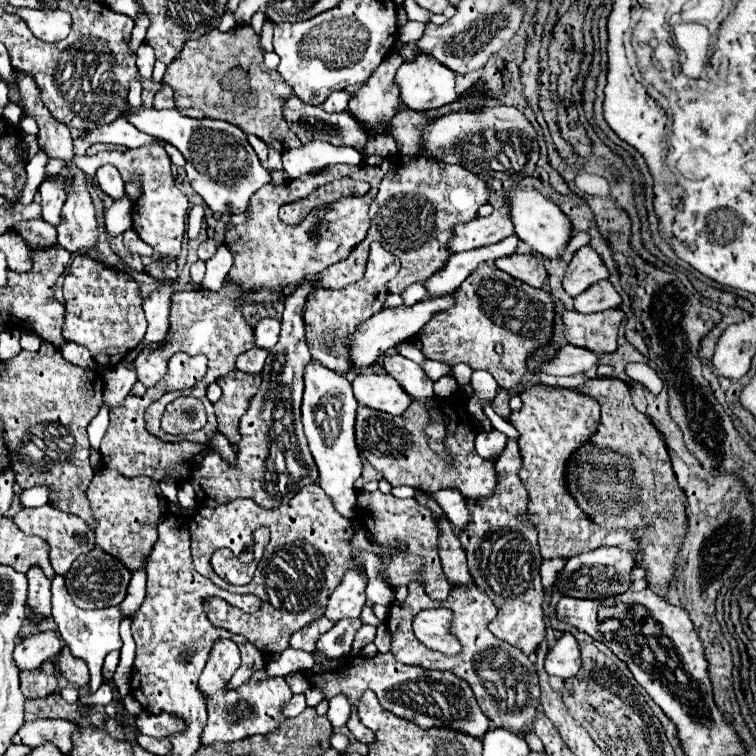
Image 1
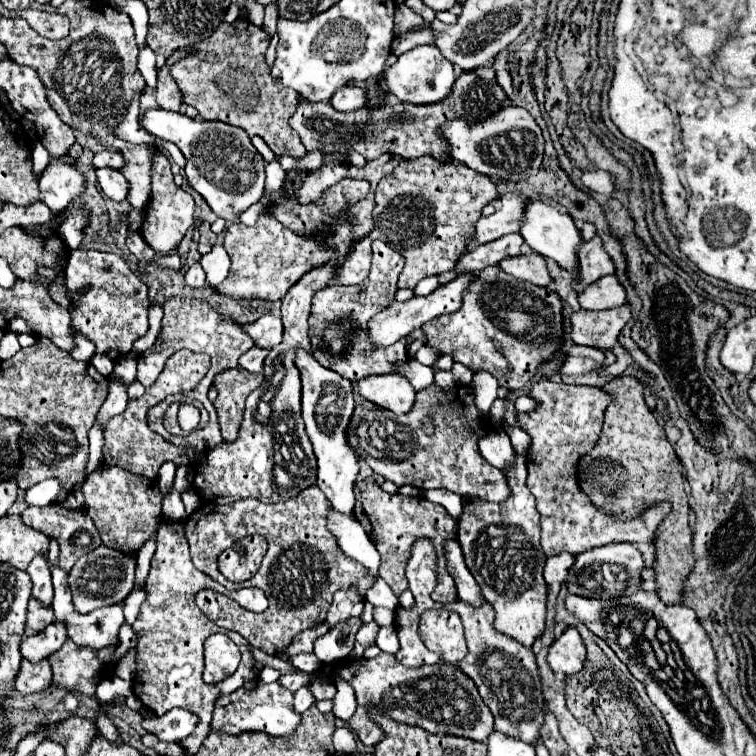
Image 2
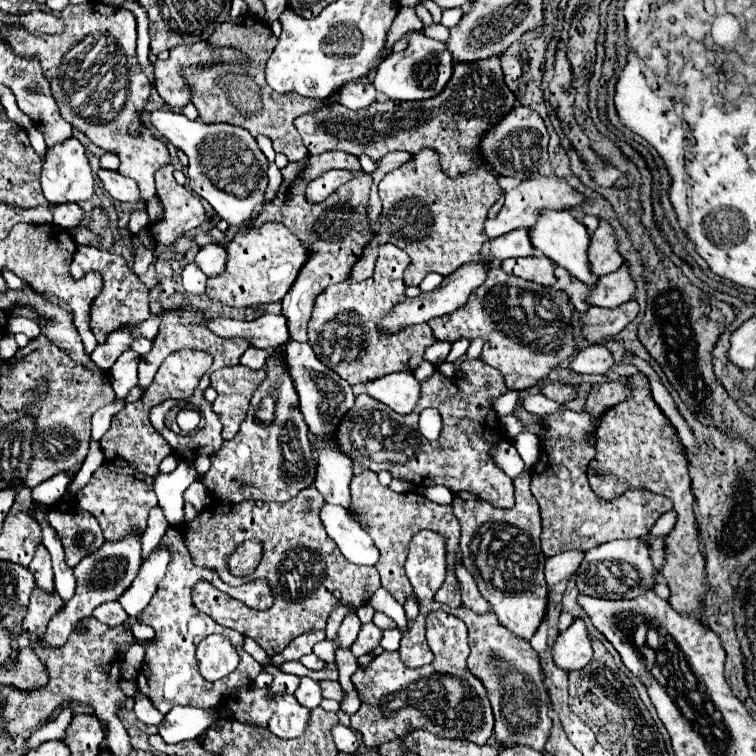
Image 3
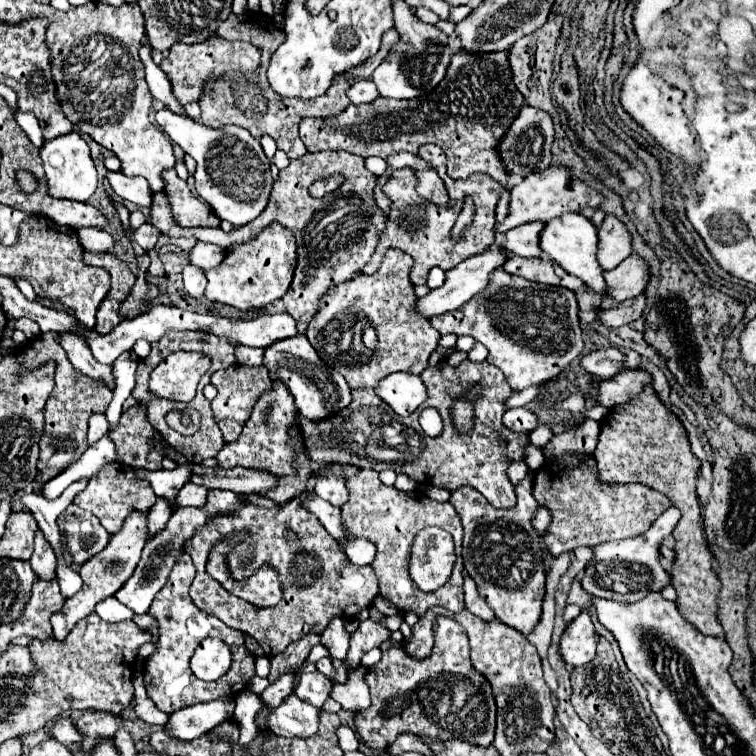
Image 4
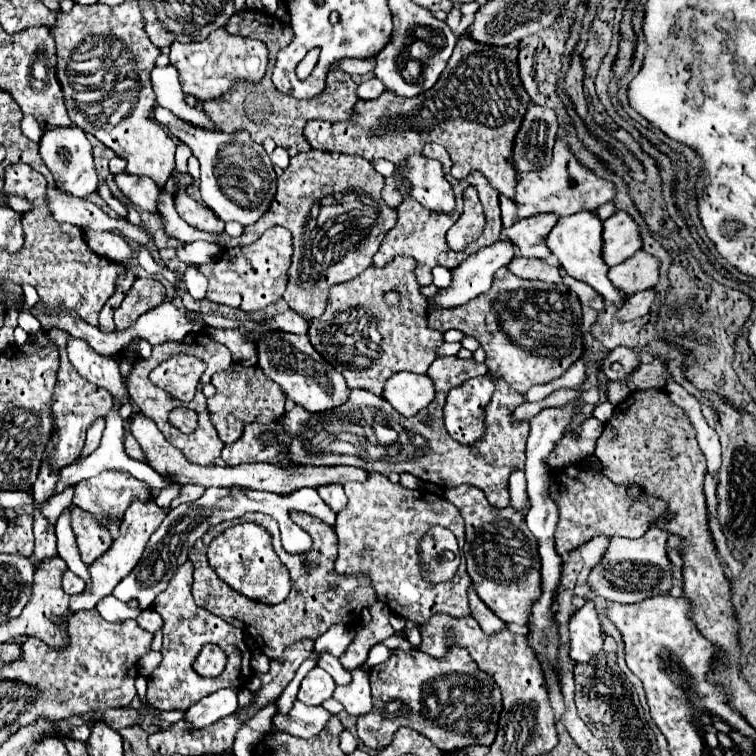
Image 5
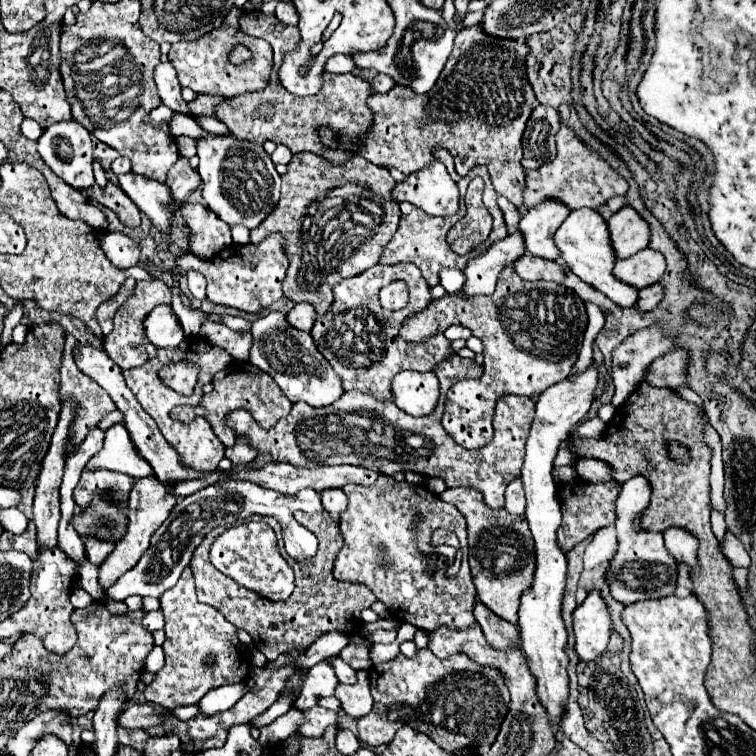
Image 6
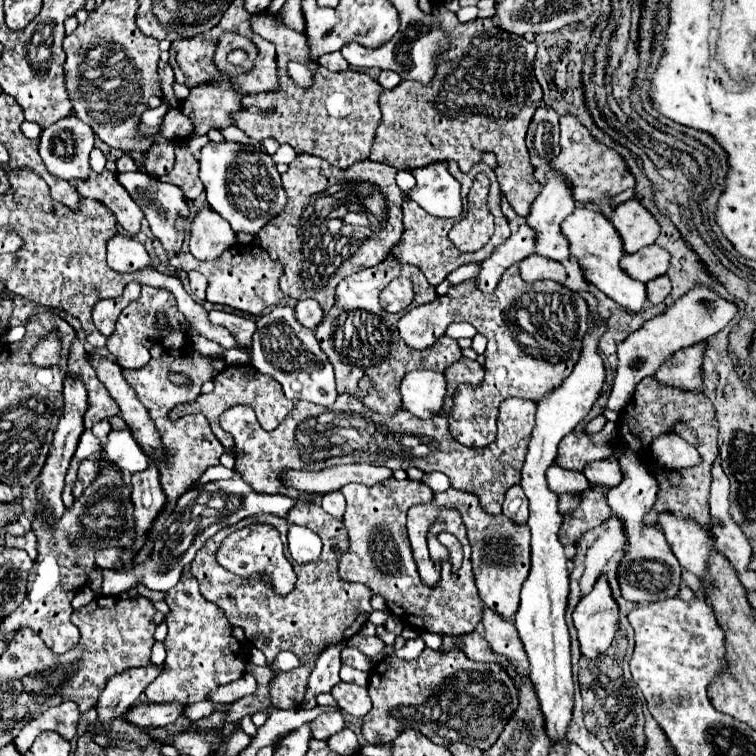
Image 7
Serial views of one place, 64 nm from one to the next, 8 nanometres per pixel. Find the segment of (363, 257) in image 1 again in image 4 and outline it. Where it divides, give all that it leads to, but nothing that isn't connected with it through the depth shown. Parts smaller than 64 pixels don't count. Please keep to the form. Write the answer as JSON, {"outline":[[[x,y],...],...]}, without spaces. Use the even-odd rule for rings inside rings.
{"outline":[[[424,144],[418,152],[418,156],[426,162],[430,162],[436,172],[442,176],[444,186],[448,188],[448,198],[450,204],[446,206],[430,206],[428,200],[424,200],[422,196],[418,196],[416,192],[416,172],[412,172],[412,168],[402,168],[392,172],[392,176],[386,180],[386,184],[382,186],[384,196],[388,196],[392,200],[390,210],[386,212],[386,228],[380,234],[378,246],[370,258],[370,262],[362,268],[362,274],[372,274],[378,270],[382,256],[386,252],[386,248],[400,248],[404,252],[408,252],[414,258],[412,264],[412,272],[410,272],[410,280],[412,284],[426,284],[428,272],[438,266],[442,270],[452,270],[454,266],[458,266],[462,260],[484,252],[492,242],[494,242],[494,208],[496,202],[500,198],[500,194],[504,192],[504,188],[500,184],[496,184],[496,180],[492,180],[492,176],[484,176],[484,174],[472,174],[466,180],[452,180],[446,174],[446,160],[444,160],[444,150],[440,150],[434,144]],[[472,198],[474,208],[476,208],[476,218],[472,218],[472,224],[462,232],[462,238],[458,242],[454,242],[452,238],[452,228],[454,222],[462,212],[464,200]]]}

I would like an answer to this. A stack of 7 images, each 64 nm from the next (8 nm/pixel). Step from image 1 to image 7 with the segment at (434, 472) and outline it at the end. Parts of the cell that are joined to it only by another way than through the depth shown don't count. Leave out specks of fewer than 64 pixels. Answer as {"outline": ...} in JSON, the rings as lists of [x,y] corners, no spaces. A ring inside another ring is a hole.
{"outline":[[[460,358],[444,370],[448,380],[448,396],[444,398],[444,412],[428,420],[418,420],[410,412],[396,412],[390,418],[380,416],[366,408],[358,398],[340,394],[332,406],[318,406],[312,402],[296,402],[294,410],[278,424],[272,432],[266,432],[252,408],[234,406],[220,416],[220,426],[230,432],[236,440],[236,470],[242,474],[254,490],[260,492],[282,492],[292,498],[302,496],[294,488],[280,484],[280,472],[284,468],[300,470],[322,470],[336,464],[366,462],[376,466],[386,466],[392,472],[402,468],[420,468],[422,472],[444,472],[450,478],[450,486],[456,490],[472,492],[480,498],[482,508],[488,514],[500,514],[504,494],[512,484],[520,482],[520,470],[524,464],[536,404],[530,400],[508,398],[500,406],[498,414],[498,436],[486,448],[466,448],[458,444],[448,432],[448,404],[452,402],[454,388],[462,382],[480,382],[484,378],[484,368],[476,360]]]}

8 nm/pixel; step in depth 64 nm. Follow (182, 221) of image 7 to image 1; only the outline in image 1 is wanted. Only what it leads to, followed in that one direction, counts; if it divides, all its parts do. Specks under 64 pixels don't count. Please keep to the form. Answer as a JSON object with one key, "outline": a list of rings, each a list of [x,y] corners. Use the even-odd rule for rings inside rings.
{"outline":[[[114,166],[98,168],[96,178],[98,178],[102,192],[105,192],[112,200],[118,200],[124,196],[124,182],[122,182],[120,172]]]}

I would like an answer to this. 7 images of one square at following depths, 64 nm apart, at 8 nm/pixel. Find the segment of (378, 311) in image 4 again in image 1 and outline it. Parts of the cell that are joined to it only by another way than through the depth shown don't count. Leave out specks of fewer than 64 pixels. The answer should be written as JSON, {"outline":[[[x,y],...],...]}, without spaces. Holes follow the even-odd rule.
{"outline":[[[378,242],[370,244],[370,258],[366,264],[366,274],[362,280],[358,280],[356,284],[350,284],[342,290],[324,290],[324,288],[316,288],[308,294],[308,300],[304,304],[304,326],[306,326],[306,340],[308,340],[308,348],[312,352],[312,360],[328,366],[330,370],[336,370],[338,374],[348,374],[350,370],[350,362],[348,362],[348,348],[344,348],[346,344],[346,336],[348,332],[352,334],[352,330],[358,328],[360,322],[364,322],[366,318],[370,318],[372,314],[376,314],[382,304],[384,298],[388,296],[388,288],[386,282],[390,278],[394,278],[400,270],[400,260],[386,252]]]}

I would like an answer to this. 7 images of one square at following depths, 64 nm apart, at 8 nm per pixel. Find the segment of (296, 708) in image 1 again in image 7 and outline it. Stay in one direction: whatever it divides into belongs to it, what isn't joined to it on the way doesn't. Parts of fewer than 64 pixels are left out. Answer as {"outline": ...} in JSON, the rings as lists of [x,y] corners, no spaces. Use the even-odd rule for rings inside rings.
{"outline":[[[334,644],[332,648],[324,650],[322,656],[316,660],[316,666],[308,678],[306,696],[302,700],[302,708],[310,710],[316,706],[316,696],[322,692],[330,692],[340,682],[340,650],[344,644]]]}

